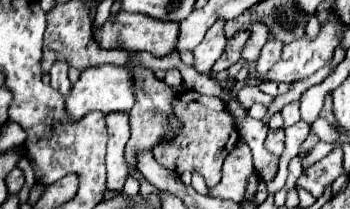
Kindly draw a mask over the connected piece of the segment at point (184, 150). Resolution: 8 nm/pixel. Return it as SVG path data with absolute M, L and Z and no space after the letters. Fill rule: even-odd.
M182 90L180 98L174 102L176 116L182 120L184 130L180 132L180 142L174 142L172 146L156 146L154 158L158 164L162 164L166 170L172 172L198 172L208 188L214 188L220 182L220 170L222 170L222 158L226 158L232 152L232 134L236 134L236 122L228 114L226 104L216 96L204 96L194 90Z

